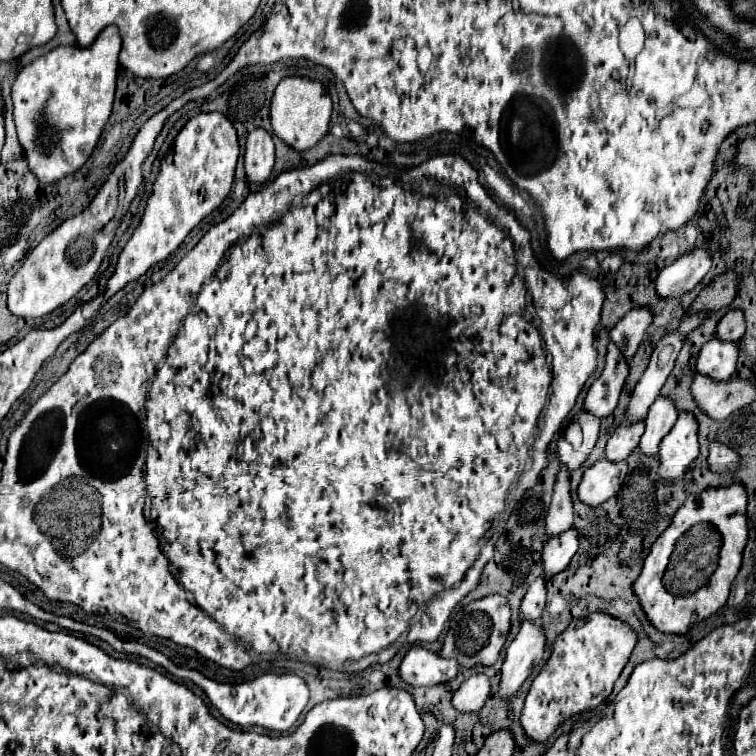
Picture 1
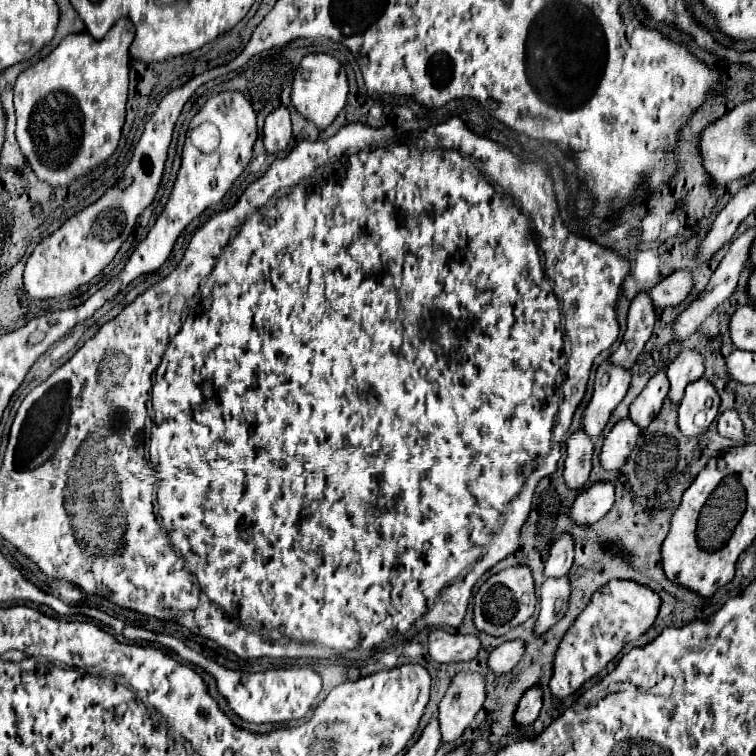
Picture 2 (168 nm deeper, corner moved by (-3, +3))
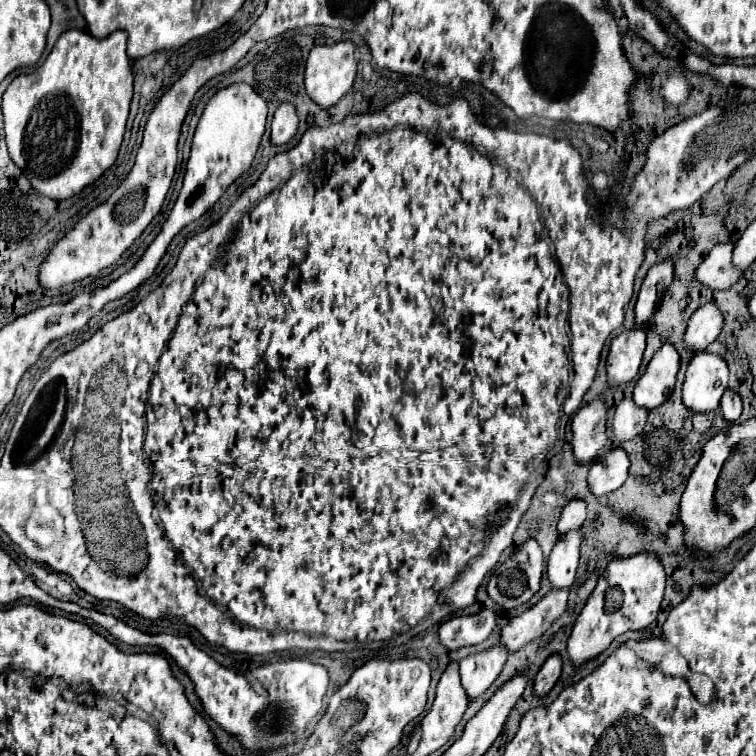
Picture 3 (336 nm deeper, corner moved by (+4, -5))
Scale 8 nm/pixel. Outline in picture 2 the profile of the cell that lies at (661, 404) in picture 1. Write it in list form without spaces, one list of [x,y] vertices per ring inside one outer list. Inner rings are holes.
[[[687,348],[675,356],[675,360],[667,366],[667,378],[671,382],[669,388],[669,400],[673,404],[679,404],[685,392],[685,386],[689,382],[699,380],[699,376],[705,372],[705,360],[703,354],[699,354],[695,348]]]

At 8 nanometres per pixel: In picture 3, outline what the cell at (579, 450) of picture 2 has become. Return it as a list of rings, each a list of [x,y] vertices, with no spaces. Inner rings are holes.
[[[602,402],[582,406],[572,418],[572,454],[578,464],[592,464],[606,444],[606,408]]]

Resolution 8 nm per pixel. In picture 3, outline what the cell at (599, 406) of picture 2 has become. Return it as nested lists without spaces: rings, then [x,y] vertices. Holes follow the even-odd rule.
[[[626,330],[612,340],[606,358],[608,388],[624,388],[638,376],[642,352],[646,346],[644,330]]]

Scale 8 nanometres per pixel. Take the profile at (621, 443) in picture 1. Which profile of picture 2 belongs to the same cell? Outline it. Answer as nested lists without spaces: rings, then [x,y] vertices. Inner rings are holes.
[[[661,368],[643,388],[643,392],[633,400],[631,404],[631,412],[629,418],[639,424],[641,428],[645,428],[661,410],[665,396],[669,392],[669,380],[665,376],[665,368]]]

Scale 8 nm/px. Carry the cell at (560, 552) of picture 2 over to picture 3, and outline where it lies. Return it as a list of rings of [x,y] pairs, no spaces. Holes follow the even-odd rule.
[[[572,500],[562,510],[562,518],[558,522],[558,538],[564,538],[574,528],[580,528],[584,520],[586,520],[586,504],[580,500]]]

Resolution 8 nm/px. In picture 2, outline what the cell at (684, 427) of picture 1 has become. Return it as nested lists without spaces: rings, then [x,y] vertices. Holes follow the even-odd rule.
[[[705,376],[685,388],[679,404],[679,428],[685,436],[697,436],[709,428],[719,410],[719,394]]]

